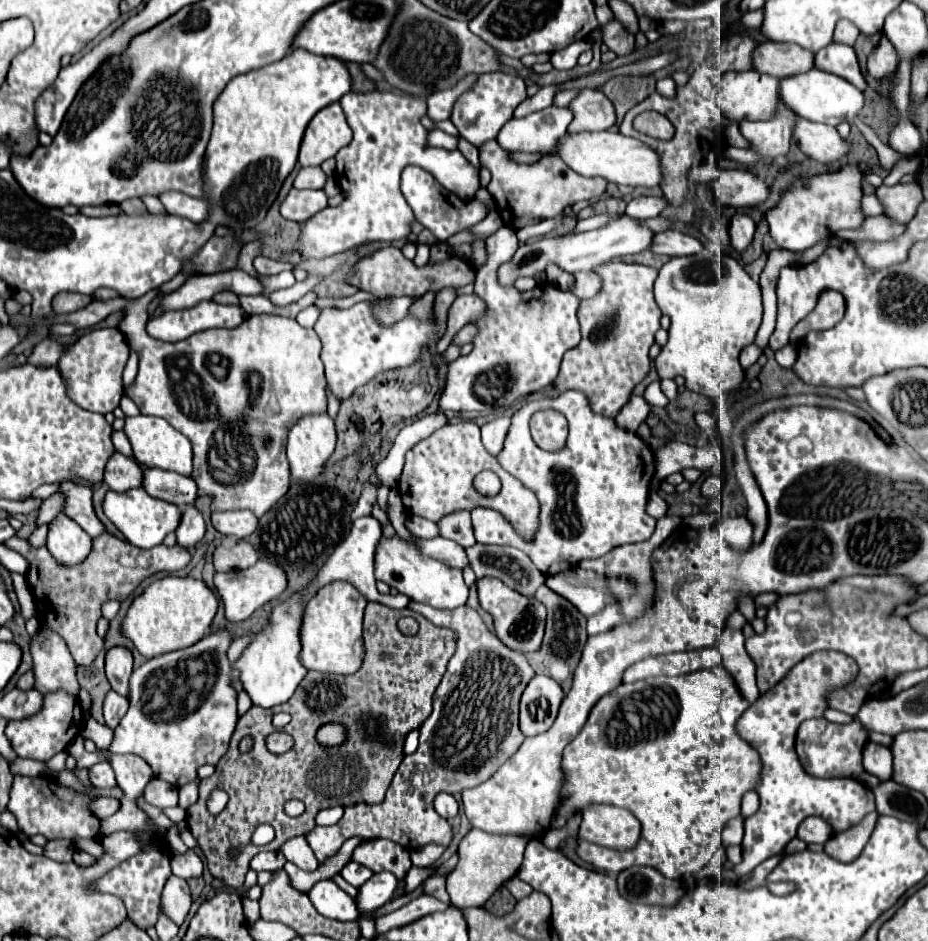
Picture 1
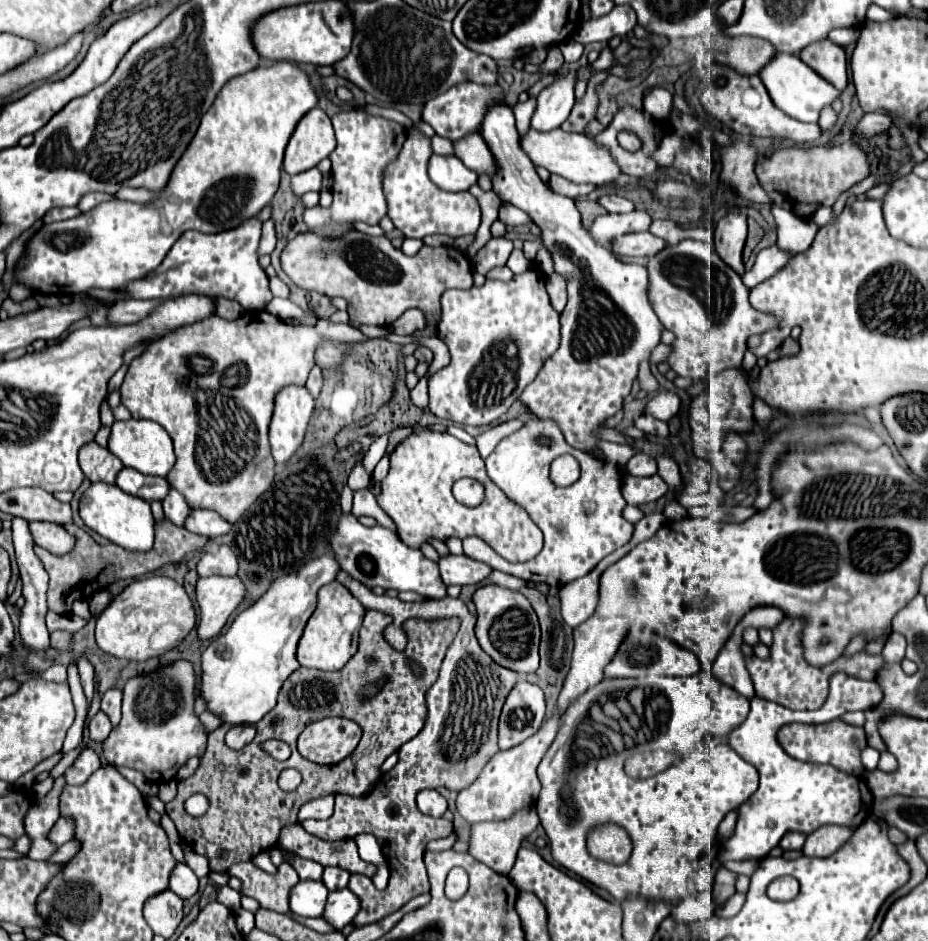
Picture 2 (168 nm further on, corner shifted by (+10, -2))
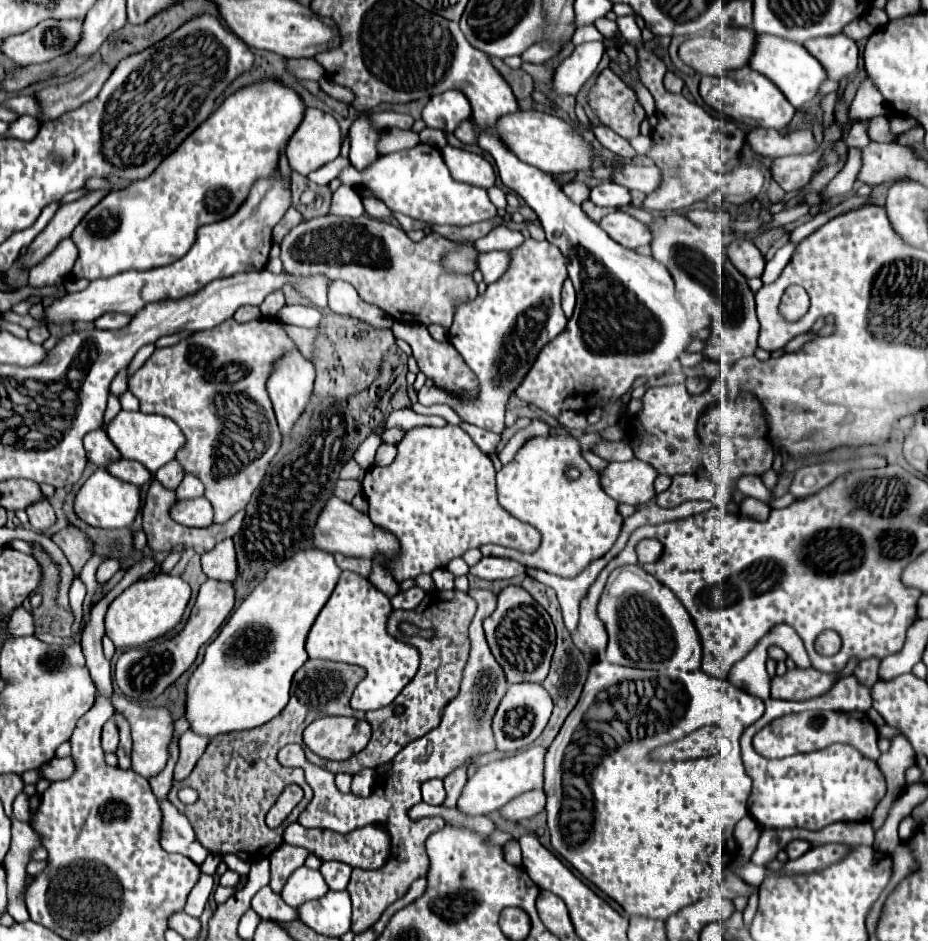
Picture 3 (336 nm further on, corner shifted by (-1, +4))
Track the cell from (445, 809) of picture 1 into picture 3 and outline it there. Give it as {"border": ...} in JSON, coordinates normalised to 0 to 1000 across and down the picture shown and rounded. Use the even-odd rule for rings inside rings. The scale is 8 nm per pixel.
{"border":[[[466,828],[455,834],[455,851],[457,853],[476,855],[478,849],[481,849],[481,841],[478,841],[478,834],[474,828]]]}

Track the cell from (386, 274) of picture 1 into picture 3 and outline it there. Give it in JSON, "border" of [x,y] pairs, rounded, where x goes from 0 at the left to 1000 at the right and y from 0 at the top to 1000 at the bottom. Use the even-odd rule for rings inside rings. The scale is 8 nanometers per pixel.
{"border":[[[349,228],[349,231],[328,235],[308,250],[302,265],[304,265],[302,275],[306,279],[306,288],[323,292],[323,294],[351,292],[353,296],[375,299],[377,303],[381,303],[390,320],[405,324],[425,341],[433,341],[433,343],[457,343],[457,345],[472,343],[483,350],[489,337],[489,322],[506,320],[515,313],[515,303],[506,290],[498,292],[498,290],[483,288],[478,284],[481,271],[494,265],[489,256],[472,248],[463,248],[453,258],[446,258],[431,241],[425,241],[416,235],[407,235],[401,231],[379,233],[379,231]]]}

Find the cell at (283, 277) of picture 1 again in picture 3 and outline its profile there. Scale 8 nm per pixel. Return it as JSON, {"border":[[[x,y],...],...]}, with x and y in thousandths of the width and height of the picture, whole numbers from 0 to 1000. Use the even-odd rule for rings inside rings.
{"border":[[[302,184],[297,190],[280,190],[263,218],[246,233],[226,237],[213,243],[211,256],[205,262],[205,267],[179,282],[168,284],[159,288],[134,288],[125,294],[116,296],[103,296],[95,303],[95,307],[86,311],[73,311],[65,318],[60,318],[56,324],[47,328],[47,335],[43,343],[47,345],[65,345],[65,343],[80,343],[80,341],[103,341],[108,335],[116,330],[138,333],[147,335],[155,324],[172,318],[194,318],[203,311],[213,309],[213,305],[220,305],[222,301],[237,296],[237,294],[250,294],[261,288],[280,288],[289,279],[291,262],[293,262],[293,241],[304,233],[308,222],[313,220],[313,203],[308,194],[304,192]]]}

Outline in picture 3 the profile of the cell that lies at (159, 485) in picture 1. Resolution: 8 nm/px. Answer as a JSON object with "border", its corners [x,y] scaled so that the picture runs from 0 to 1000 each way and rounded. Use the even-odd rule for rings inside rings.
{"border":[[[129,488],[125,492],[119,492],[116,494],[116,503],[121,503],[129,511],[142,513],[147,518],[153,518],[153,515],[157,515],[164,509],[164,503],[153,492],[138,490],[138,488]]]}

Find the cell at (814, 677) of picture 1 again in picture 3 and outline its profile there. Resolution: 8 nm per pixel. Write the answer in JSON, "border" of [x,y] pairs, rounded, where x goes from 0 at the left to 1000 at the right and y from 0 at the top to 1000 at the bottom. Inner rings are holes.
{"border":[[[920,717],[905,722],[890,739],[873,745],[843,745],[828,743],[823,760],[810,768],[800,785],[800,807],[806,824],[810,826],[810,843],[806,849],[808,866],[821,881],[873,881],[884,883],[890,877],[903,872],[938,872],[944,855],[955,845],[955,830],[946,813],[933,804],[929,804],[920,794],[914,792],[897,792],[886,798],[853,802],[845,807],[825,807],[817,802],[810,794],[810,783],[825,773],[830,766],[849,760],[862,758],[871,753],[888,753],[888,756],[935,756],[940,751],[940,732],[929,728]]]}

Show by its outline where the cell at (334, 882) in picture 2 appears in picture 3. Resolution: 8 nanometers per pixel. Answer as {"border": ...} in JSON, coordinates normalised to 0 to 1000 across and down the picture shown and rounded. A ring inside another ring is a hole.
{"border":[[[351,915],[351,917],[347,917],[345,928],[349,930],[349,934],[358,947],[371,947],[377,938],[379,921],[371,919],[366,915]]]}

